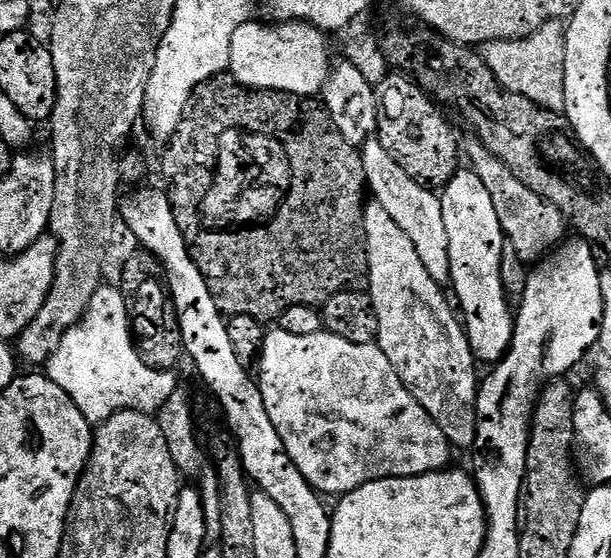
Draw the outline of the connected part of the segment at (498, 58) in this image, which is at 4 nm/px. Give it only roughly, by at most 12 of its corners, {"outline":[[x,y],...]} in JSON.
{"outline":[[565,25],[483,44],[506,89],[563,113]]}

